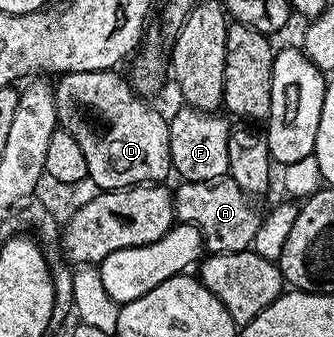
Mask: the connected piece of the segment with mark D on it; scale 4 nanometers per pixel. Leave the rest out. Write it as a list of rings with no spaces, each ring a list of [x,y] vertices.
[[[117,70],[108,71],[85,71],[84,73],[72,73],[67,71],[57,76],[58,83],[53,84],[54,104],[56,105],[56,117],[58,118],[59,128],[68,133],[72,133],[72,137],[76,137],[76,141],[80,144],[80,149],[84,152],[84,161],[88,161],[88,179],[91,184],[95,183],[95,188],[102,191],[119,191],[125,187],[141,187],[143,185],[158,185],[163,182],[162,179],[167,174],[171,174],[170,165],[170,125],[167,116],[161,115],[154,107],[149,107],[145,98],[139,97],[133,86],[125,78],[118,76]]]

